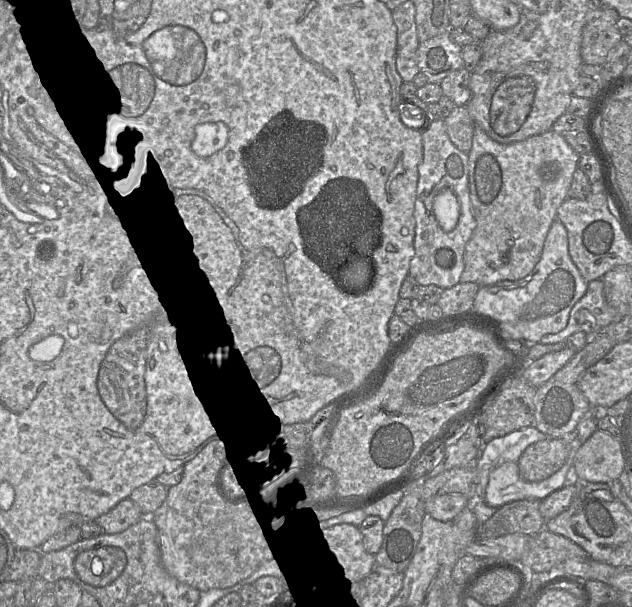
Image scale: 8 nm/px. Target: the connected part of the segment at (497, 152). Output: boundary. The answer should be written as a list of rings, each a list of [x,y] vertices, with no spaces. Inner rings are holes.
[[[475,126],[472,148],[468,153],[468,181],[476,228],[465,246],[465,266],[460,282],[473,282],[482,287],[501,281],[517,281],[532,272],[541,258],[545,239],[557,217],[557,209],[568,197],[579,157],[565,136],[552,129],[522,141],[501,144]]]

